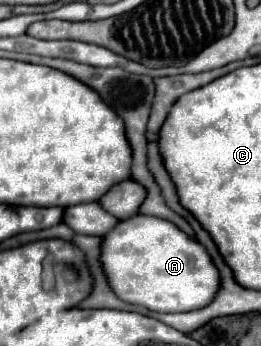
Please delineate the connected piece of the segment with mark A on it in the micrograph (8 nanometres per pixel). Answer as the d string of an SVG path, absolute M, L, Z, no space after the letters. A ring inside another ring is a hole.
M136 214L132 218L120 220L108 234L104 234L100 244L100 264L108 286L112 292L128 304L144 306L152 312L188 312L192 308L204 308L208 300L212 300L216 288L220 286L220 276L216 266L212 264L210 256L206 254L204 246L196 240L188 238L182 230L178 230L172 222Z

